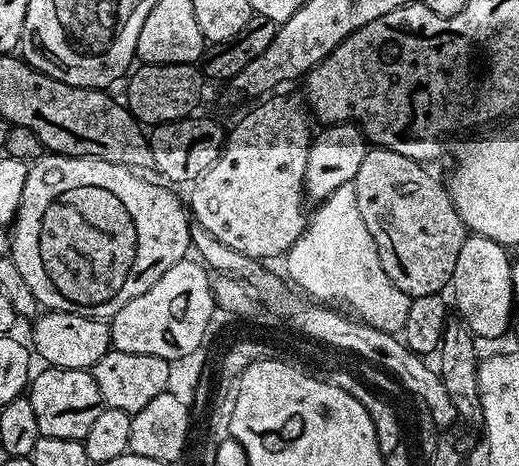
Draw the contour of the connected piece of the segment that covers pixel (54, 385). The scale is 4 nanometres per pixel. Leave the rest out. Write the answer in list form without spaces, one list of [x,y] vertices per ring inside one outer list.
[[[47,366],[42,370],[44,372],[34,373],[29,384],[29,399],[33,414],[37,414],[39,435],[82,440],[85,434],[89,434],[89,426],[97,418],[100,408],[104,407],[101,390],[97,390],[97,382],[86,368]]]

